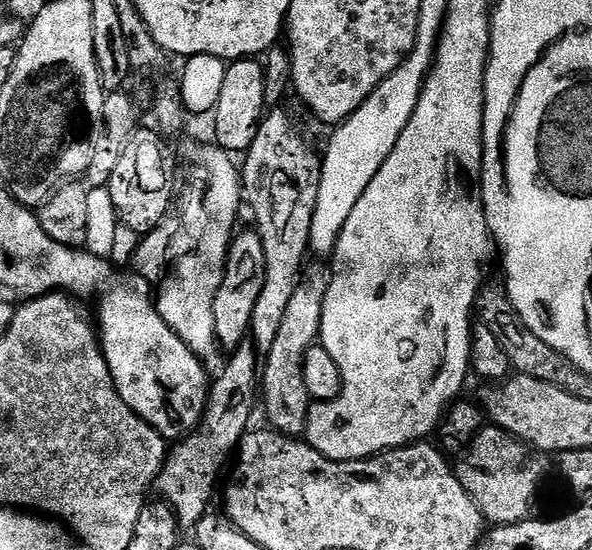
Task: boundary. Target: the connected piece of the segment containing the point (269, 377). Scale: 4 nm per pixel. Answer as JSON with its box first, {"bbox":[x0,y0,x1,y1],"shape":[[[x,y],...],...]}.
{"bbox":[260,268,328,438],"shape":[[[312,268],[308,274],[303,275],[300,286],[296,286],[296,294],[292,294],[292,302],[288,302],[284,322],[276,334],[276,343],[267,353],[260,372],[260,404],[266,407],[269,427],[291,438],[301,437],[306,430],[312,403],[306,385],[306,356],[310,353],[310,347],[319,343],[322,334],[328,280],[324,272],[322,276],[320,269]]]}

